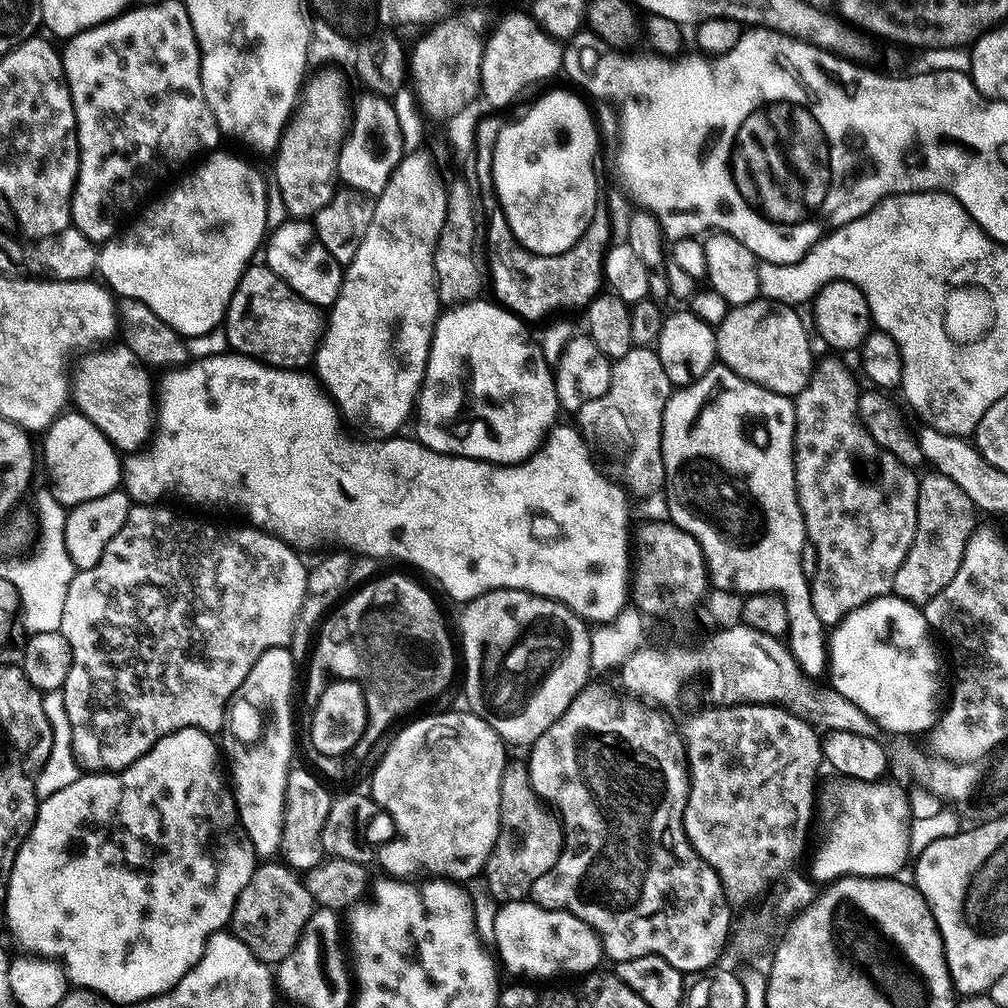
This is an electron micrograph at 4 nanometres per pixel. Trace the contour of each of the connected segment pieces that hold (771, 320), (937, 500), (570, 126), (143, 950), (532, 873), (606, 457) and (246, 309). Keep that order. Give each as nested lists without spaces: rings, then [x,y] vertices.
[[[757,298],[729,307],[726,318],[716,328],[716,355],[734,374],[761,384],[780,396],[794,398],[812,376],[812,344],[804,320],[791,304]]]
[[[941,472],[929,473],[929,476],[919,477],[914,538],[902,566],[898,566],[898,574],[894,574],[892,587],[892,592],[900,588],[900,597],[917,606],[928,604],[934,594],[950,586],[950,578],[954,578],[958,566],[962,566],[968,540],[978,527],[978,509],[970,502],[968,492]]]
[[[548,92],[521,120],[505,123],[494,146],[495,194],[514,238],[534,254],[562,254],[590,226],[596,200],[596,124],[592,112],[572,92]]]
[[[183,728],[166,738],[162,738],[145,756],[138,758],[131,766],[124,768],[121,772],[115,774],[81,774],[74,782],[70,782],[70,786],[66,786],[66,790],[58,790],[58,794],[50,794],[43,797],[39,801],[36,810],[36,820],[32,824],[30,834],[25,838],[24,844],[18,850],[12,872],[8,876],[8,898],[3,901],[2,908],[8,911],[9,926],[14,931],[21,932],[22,935],[29,936],[32,939],[32,948],[36,951],[33,953],[43,954],[48,958],[56,958],[56,955],[64,956],[65,961],[63,960],[63,963],[66,965],[66,975],[69,981],[73,985],[82,988],[98,990],[98,994],[102,994],[107,1000],[111,1000],[113,1005],[120,1006],[120,1004],[124,1004],[124,1006],[131,1006],[139,1000],[149,1000],[152,996],[161,996],[162,993],[169,992],[200,961],[208,937],[221,931],[227,925],[224,923],[228,919],[230,919],[229,921],[233,919],[232,911],[236,908],[236,899],[245,895],[244,887],[246,882],[250,882],[254,870],[258,867],[258,858],[252,855],[252,852],[248,852],[248,840],[244,840],[244,827],[240,824],[240,811],[236,809],[236,798],[233,789],[226,783],[225,773],[224,776],[220,773],[220,756],[216,753],[216,744],[212,740],[215,739],[209,733],[203,732],[201,728]]]
[[[509,763],[505,767],[500,791],[500,833],[486,865],[488,888],[497,896],[497,901],[525,899],[531,893],[534,882],[538,882],[538,878],[542,878],[542,874],[546,874],[546,870],[558,862],[560,852],[564,849],[561,817],[557,813],[555,816],[540,801],[539,794],[527,763]]]
[[[633,346],[622,358],[612,361],[610,390],[602,398],[586,402],[575,413],[574,420],[584,444],[594,453],[603,471],[633,497],[652,496],[664,487],[660,435],[664,429],[664,407],[673,391],[659,354],[651,347]]]
[[[256,262],[244,269],[242,278],[234,290],[228,303],[226,313],[226,328],[228,324],[228,344],[233,353],[241,356],[251,356],[255,359],[270,362],[274,368],[300,370],[305,367],[304,360],[311,361],[324,335],[325,317],[320,316],[321,309],[311,301],[299,296],[284,279],[274,274],[267,263]]]

